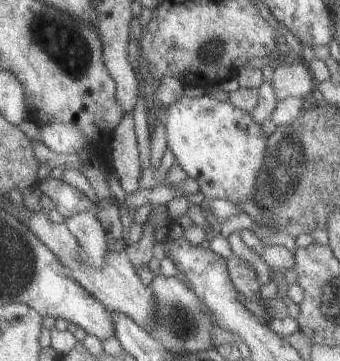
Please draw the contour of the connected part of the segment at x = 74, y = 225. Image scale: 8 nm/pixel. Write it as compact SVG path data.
M76 212L68 218L64 218L66 230L74 236L74 240L80 244L78 256L90 266L100 268L106 250L104 230L98 224L98 220L92 216L92 212Z

